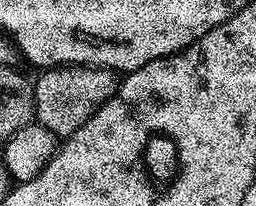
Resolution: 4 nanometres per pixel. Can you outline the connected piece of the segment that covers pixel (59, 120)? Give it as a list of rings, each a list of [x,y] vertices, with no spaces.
[[[52,67],[41,72],[34,84],[34,118],[52,134],[65,137],[76,133],[104,101],[118,91],[119,76],[106,67]]]

